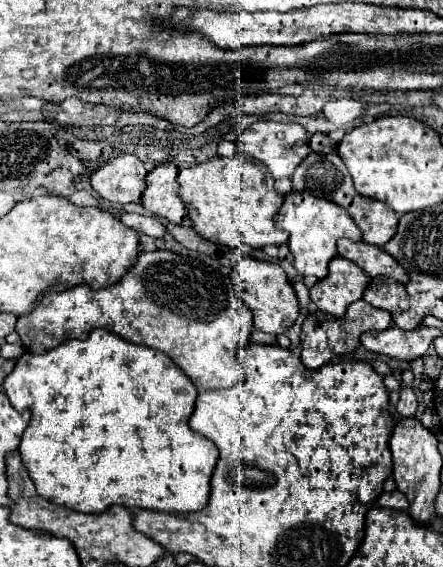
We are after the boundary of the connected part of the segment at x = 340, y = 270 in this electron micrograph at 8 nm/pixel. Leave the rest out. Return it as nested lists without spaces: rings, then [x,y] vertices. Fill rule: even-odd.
[[[335,256],[329,264],[329,274],[309,290],[311,300],[321,312],[327,312],[335,318],[341,318],[351,302],[363,298],[363,292],[369,284],[369,276],[357,268],[351,260]]]

